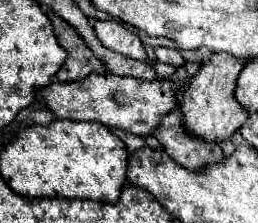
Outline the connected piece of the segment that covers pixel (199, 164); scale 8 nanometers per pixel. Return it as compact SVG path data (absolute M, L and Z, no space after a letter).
M171 110L153 136L161 142L165 152L185 166L187 170L203 170L211 162L221 162L223 152L215 142L201 142L201 138L193 138L193 134L185 134L185 126L181 126L181 110Z

